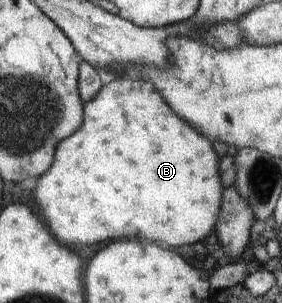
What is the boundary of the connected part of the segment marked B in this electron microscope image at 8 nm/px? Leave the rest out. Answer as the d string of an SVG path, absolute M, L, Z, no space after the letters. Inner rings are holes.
M114 77L106 79L98 95L83 105L82 125L70 137L58 141L54 161L50 169L38 177L32 193L42 207L43 221L50 235L61 244L94 245L108 239L144 237L179 251L179 247L192 246L214 235L222 181L212 143L184 123L150 81Z

